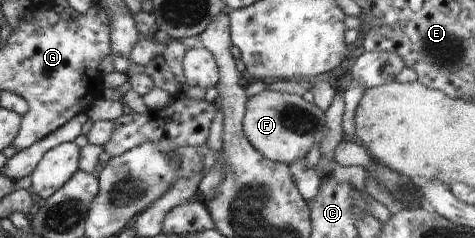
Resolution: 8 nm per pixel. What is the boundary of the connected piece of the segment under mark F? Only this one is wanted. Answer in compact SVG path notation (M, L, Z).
M265 89L247 98L243 116L243 131L250 144L272 162L292 164L295 160L306 156L312 144L321 143L327 132L325 126L325 112L315 103L307 102L303 97L294 93L283 93Z

